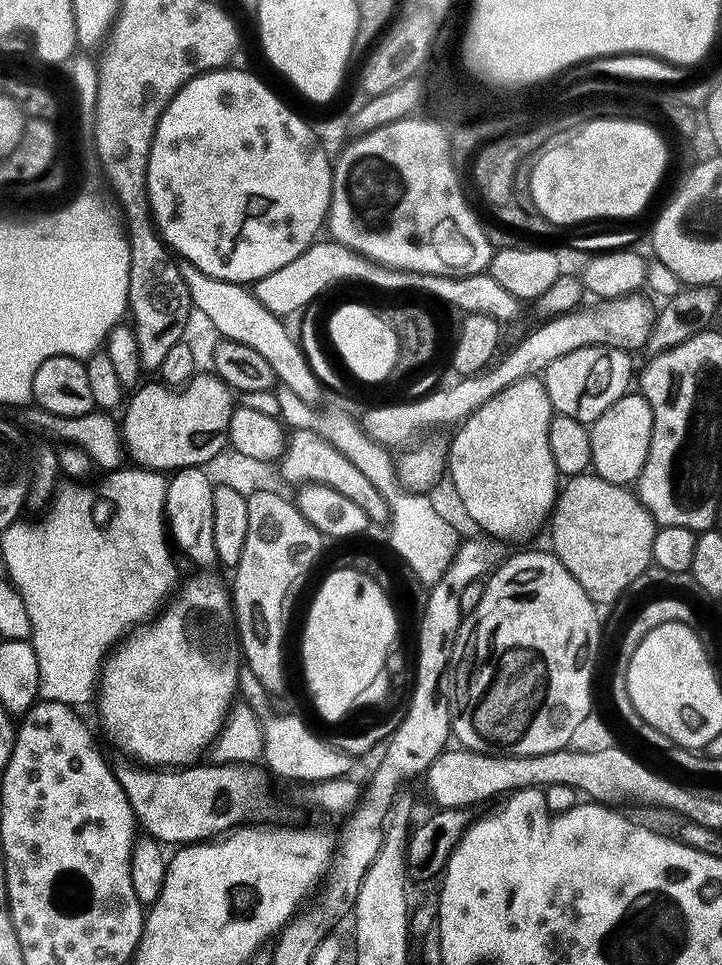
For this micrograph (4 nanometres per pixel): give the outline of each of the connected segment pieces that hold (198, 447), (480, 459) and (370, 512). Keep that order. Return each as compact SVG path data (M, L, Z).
M196 374L179 390L155 383L141 383L135 389L137 392L127 397L123 409L122 444L127 455L128 452L132 455L131 463L154 472L172 474L182 468L199 468L210 462L210 458L229 443L233 390L225 387L215 374Z
M529 378L506 386L482 406L465 417L455 429L456 437L446 448L446 472L458 488L466 513L474 518L481 533L489 532L500 540L520 540L532 535L552 512L558 495L558 473L550 458L550 422L554 409L544 381Z
M305 428L295 429L287 437L283 455L278 460L278 469L284 479L285 485L295 486L306 484L321 484L338 490L338 494L346 494L350 502L358 502L368 516L369 523L385 525L390 519L389 506L373 483L362 475L362 470L354 466L330 442L326 442L316 432Z

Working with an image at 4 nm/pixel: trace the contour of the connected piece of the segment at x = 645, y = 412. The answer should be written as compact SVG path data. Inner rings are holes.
M625 394L622 398L618 398L590 425L591 471L595 475L606 478L606 482L625 486L635 485L650 450L653 426L654 418L650 410L650 402L646 402L644 396Z

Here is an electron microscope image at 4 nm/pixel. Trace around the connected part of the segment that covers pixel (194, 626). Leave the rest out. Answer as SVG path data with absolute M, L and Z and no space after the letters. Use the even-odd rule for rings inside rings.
M192 576L185 582L184 592L178 592L172 600L174 606L164 616L157 615L151 622L133 627L107 653L94 696L98 718L132 720L132 730L138 730L132 736L136 754L127 759L153 770L195 765L219 736L238 696L242 658L234 647L234 609L225 581L223 584L216 576Z

